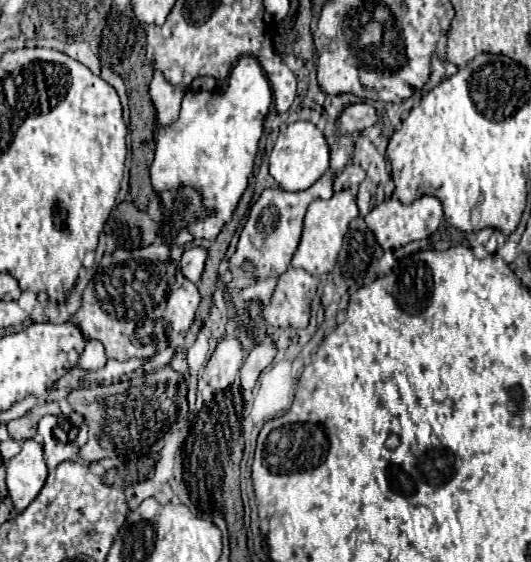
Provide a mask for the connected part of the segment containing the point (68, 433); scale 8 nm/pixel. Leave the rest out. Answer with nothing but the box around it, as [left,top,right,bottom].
[37,415,87,469]

